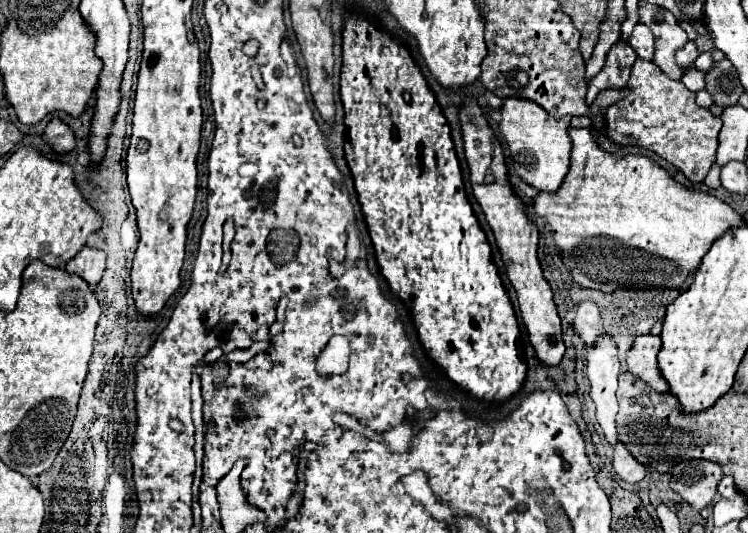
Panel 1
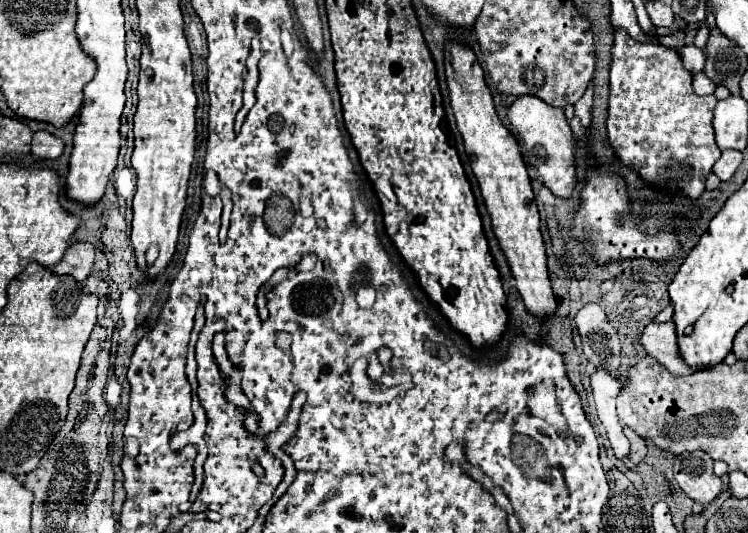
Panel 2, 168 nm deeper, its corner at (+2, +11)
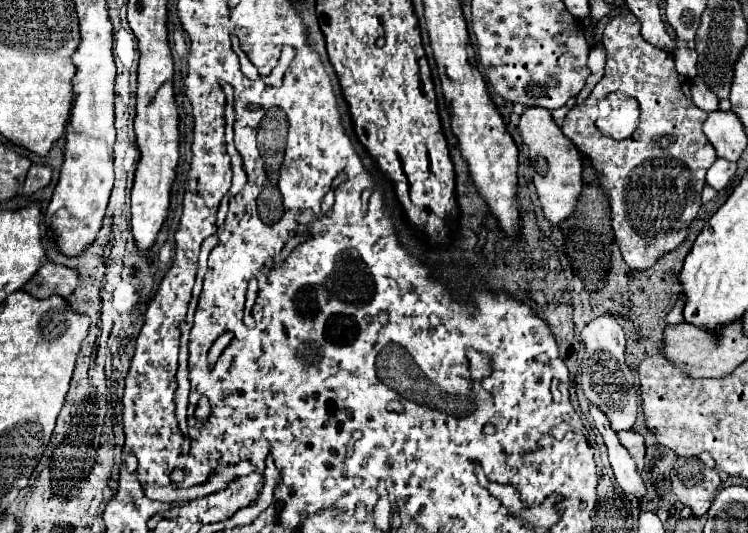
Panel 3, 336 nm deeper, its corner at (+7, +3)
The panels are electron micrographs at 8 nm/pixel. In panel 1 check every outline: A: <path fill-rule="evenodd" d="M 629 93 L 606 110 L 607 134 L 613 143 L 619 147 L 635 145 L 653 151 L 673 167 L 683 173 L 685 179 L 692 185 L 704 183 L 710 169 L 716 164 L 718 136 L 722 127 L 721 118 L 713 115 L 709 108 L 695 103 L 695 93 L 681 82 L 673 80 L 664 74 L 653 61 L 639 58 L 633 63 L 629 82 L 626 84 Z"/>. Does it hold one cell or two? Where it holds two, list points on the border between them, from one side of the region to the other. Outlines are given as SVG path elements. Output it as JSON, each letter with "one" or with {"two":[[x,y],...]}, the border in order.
{"A":"one"}

